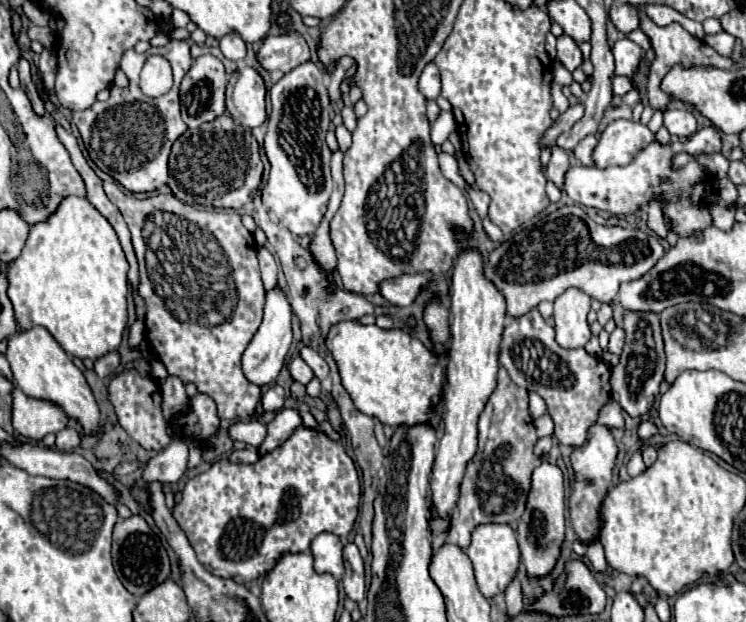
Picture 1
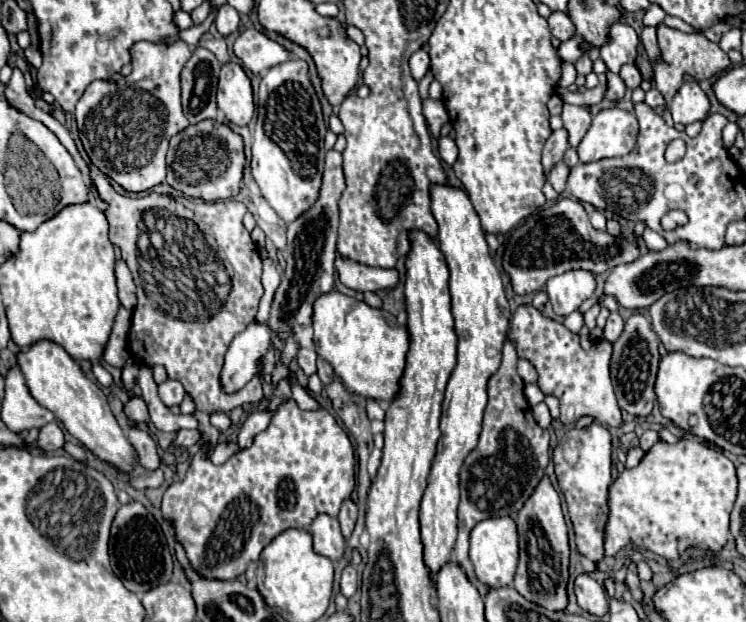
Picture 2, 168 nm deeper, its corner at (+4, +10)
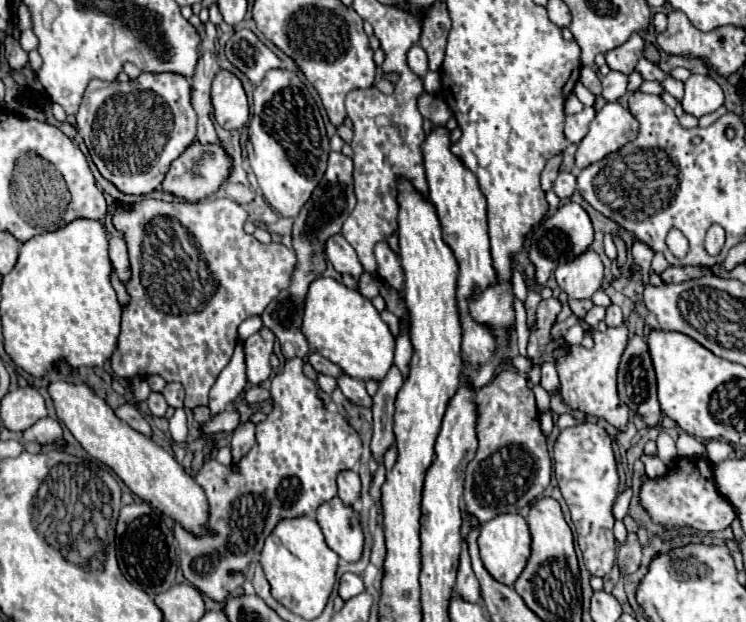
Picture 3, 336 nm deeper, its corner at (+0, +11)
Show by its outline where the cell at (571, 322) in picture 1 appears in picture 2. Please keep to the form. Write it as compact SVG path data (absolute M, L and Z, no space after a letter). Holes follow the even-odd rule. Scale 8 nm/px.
M574 269L556 275L546 283L546 293L550 297L554 313L558 315L570 315L572 311L576 311L582 305L582 301L594 295L594 289L596 279L584 269Z

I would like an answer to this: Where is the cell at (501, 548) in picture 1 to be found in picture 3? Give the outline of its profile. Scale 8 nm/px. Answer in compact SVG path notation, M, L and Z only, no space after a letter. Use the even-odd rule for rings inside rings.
M500 514L492 518L490 522L480 526L478 548L480 548L482 564L490 572L490 576L506 586L514 586L516 578L524 570L524 564L530 552L530 532L528 532L526 520L520 514Z

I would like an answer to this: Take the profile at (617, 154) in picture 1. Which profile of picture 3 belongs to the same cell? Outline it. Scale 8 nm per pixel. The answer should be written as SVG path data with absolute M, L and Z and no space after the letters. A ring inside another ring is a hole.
M608 102L590 122L590 130L578 144L576 166L586 168L606 154L620 150L638 136L638 120L620 102Z

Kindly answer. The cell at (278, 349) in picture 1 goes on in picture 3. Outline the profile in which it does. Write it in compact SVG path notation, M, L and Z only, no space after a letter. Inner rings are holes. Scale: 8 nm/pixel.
M244 342L236 344L232 360L220 372L216 384L210 390L210 412L224 412L246 388L246 364L244 364Z

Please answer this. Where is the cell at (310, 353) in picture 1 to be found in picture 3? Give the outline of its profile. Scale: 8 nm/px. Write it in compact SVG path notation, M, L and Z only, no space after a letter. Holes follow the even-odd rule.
M344 374L344 376L338 376L336 382L338 382L338 388L342 390L342 394L344 394L348 400L352 400L354 404L372 406L372 398L368 396L362 380L356 380L356 378Z

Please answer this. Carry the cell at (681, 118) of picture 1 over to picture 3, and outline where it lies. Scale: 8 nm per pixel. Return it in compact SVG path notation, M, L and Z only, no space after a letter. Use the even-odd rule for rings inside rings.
M692 74L684 84L682 108L696 118L718 110L724 104L722 88L708 74Z

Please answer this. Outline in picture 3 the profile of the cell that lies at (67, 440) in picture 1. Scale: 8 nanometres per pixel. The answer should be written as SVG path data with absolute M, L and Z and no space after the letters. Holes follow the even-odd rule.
M44 418L44 420L38 420L34 426L30 426L26 432L24 432L24 440L26 442L38 442L38 444L52 444L56 438L62 436L62 426L58 420L52 420L52 418Z

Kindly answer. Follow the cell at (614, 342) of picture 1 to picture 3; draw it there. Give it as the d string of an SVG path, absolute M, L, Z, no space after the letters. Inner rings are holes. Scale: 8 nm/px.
M612 304L608 310L606 310L606 320L604 320L610 328L618 328L618 326L622 326L624 324L624 316L622 316L622 310L616 306L616 304Z

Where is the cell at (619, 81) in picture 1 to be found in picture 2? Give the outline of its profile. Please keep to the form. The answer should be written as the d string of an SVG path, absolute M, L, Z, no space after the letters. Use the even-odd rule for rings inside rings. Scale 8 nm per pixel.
M624 65L620 71L620 77L626 81L628 89L636 89L642 83L642 75L636 65Z

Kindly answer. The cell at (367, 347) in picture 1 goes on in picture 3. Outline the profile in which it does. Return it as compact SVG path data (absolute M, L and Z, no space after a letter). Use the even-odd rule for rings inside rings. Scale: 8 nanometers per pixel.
M322 276L320 280L312 282L312 288L308 290L308 296L306 296L302 332L308 338L308 342L316 348L316 352L320 352L330 362L338 364L344 370L344 374L348 374L352 378L358 378L364 382L368 382L368 380L380 382L380 380L384 380L384 376L388 374L388 370L394 364L394 336L392 336L388 324L380 318L380 312L360 292L350 290L342 282L336 282L332 278Z

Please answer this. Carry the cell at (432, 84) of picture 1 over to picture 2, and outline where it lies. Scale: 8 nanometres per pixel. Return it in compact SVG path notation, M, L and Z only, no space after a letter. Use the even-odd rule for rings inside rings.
M418 49L418 51L410 57L412 77L414 77L416 81L420 81L420 79L426 75L428 69L430 69L430 57L428 57L428 53L426 53L424 49Z

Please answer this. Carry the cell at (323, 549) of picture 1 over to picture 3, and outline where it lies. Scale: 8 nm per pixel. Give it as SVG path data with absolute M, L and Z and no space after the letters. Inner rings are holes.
M336 496L316 510L316 520L330 550L334 550L346 562L360 560L364 534L360 518L352 508L344 508L344 504L340 504L340 498Z

